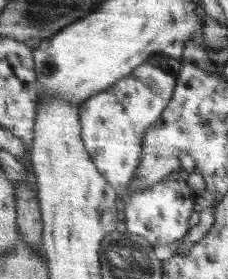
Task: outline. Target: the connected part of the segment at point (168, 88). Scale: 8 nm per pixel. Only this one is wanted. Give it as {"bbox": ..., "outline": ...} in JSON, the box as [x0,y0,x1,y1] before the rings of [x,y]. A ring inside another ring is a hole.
{"bbox":[78,62,202,246],"outline":[[[144,62],[130,76],[122,78],[108,90],[98,92],[98,96],[84,102],[78,110],[82,118],[84,146],[92,154],[98,170],[104,174],[104,178],[108,178],[118,196],[124,200],[126,230],[144,236],[152,246],[184,240],[192,232],[190,216],[200,212],[196,200],[202,194],[194,194],[190,188],[182,188],[182,182],[160,182],[134,190],[134,182],[140,178],[138,170],[144,162],[144,140],[150,128],[158,124],[164,110],[168,110],[168,104],[172,104],[178,88],[176,78],[178,76],[174,72],[170,74],[150,62]],[[154,86],[160,88],[160,94],[156,94]]]}

